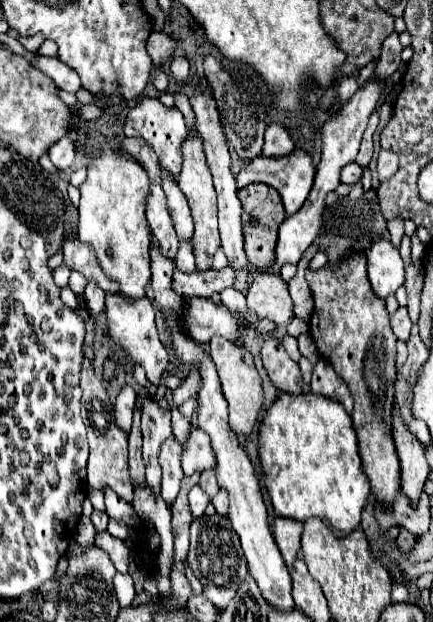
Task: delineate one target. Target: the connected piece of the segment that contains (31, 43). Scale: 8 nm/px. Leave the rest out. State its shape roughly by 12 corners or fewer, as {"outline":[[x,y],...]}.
{"outline":[[20,36],[18,41],[30,52],[36,52],[45,37],[33,37]]}

